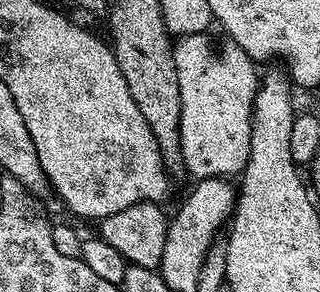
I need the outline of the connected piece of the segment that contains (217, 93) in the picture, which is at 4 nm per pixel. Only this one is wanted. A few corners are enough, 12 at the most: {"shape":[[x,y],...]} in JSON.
{"shape":[[174,42],[191,179],[248,164],[259,71],[235,42]]}

